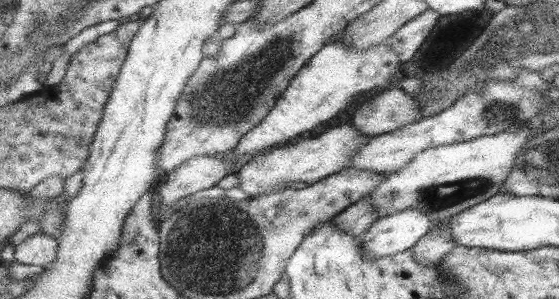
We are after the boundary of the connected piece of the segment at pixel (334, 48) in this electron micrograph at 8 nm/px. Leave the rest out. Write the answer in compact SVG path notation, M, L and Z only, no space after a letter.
M339 37L335 38L301 69L277 107L263 123L241 140L233 152L237 162L245 166L255 156L297 141L301 135L339 117L355 103L355 97L393 83L401 65L403 61L390 42L373 45L367 51L359 51L353 45L343 43Z

